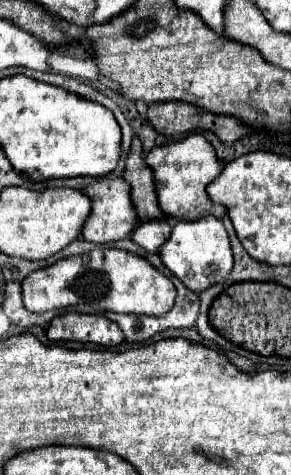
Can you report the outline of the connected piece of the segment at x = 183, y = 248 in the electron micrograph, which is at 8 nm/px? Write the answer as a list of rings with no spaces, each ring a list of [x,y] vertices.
[[[206,217],[198,221],[178,221],[158,251],[162,263],[192,291],[200,293],[214,283],[224,281],[232,271],[232,249],[228,241],[228,233],[220,219]]]

